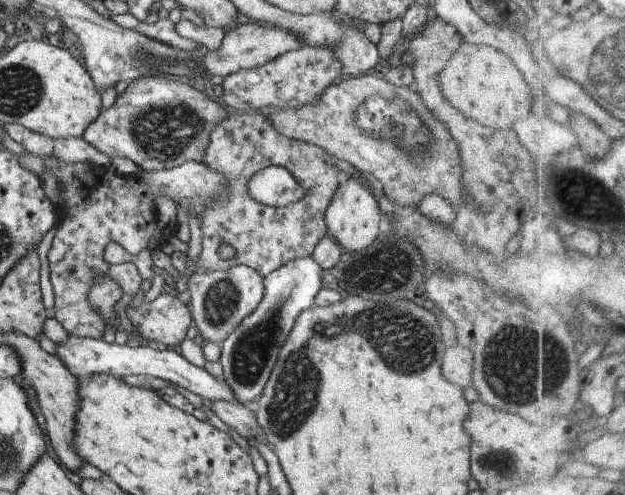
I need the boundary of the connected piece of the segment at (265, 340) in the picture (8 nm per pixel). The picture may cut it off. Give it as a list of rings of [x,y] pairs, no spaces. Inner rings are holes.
[[[310,255],[286,261],[276,271],[263,277],[263,294],[258,305],[235,328],[232,328],[219,346],[220,353],[217,362],[221,365],[225,384],[233,391],[238,402],[246,404],[254,401],[261,394],[263,385],[275,364],[279,349],[292,329],[296,316],[314,305],[313,301],[320,285],[322,285],[322,269],[316,265],[316,261]]]

